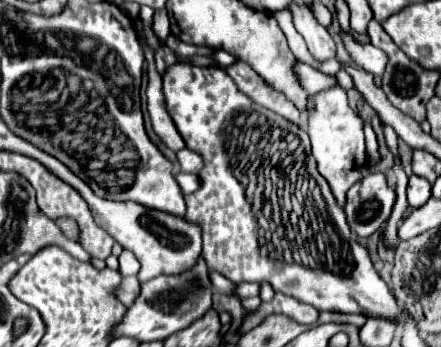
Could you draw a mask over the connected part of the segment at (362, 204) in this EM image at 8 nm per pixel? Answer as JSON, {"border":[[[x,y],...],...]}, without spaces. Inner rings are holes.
{"border":[[[365,173],[347,195],[345,215],[353,233],[359,237],[373,235],[389,219],[395,199],[395,189],[383,173]]]}

